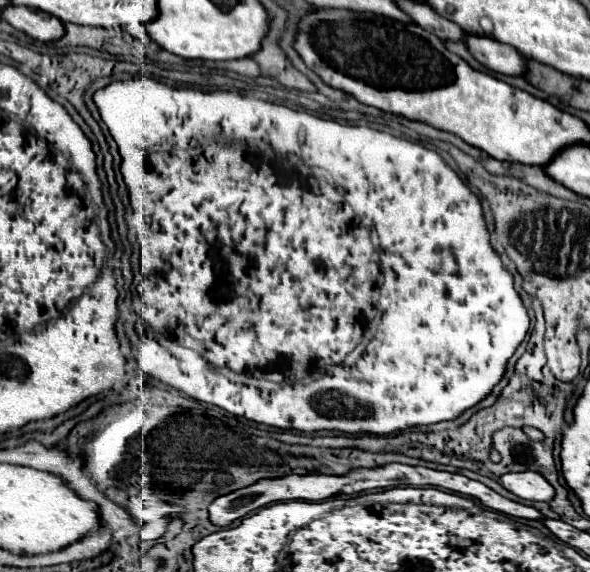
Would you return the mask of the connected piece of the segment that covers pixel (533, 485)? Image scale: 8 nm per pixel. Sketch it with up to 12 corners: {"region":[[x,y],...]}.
{"region":[[537,472],[503,474],[499,484],[523,500],[549,502],[553,486]]}

